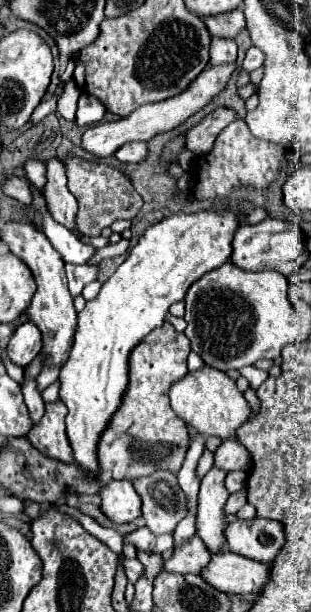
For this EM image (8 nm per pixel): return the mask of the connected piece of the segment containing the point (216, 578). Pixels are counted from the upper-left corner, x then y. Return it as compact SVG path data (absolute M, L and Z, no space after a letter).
M219 551L211 553L211 561L199 577L217 591L247 595L261 591L265 579L269 579L269 567L231 551Z

